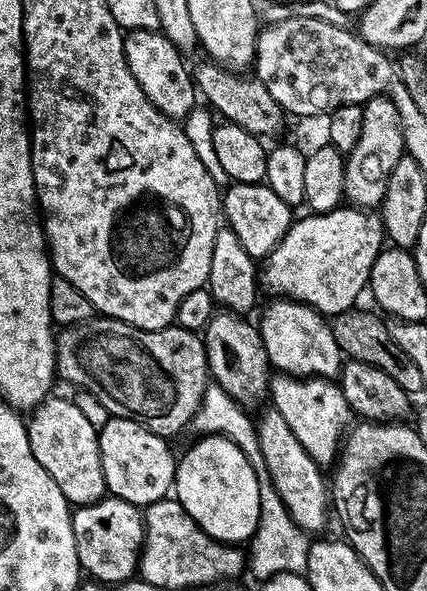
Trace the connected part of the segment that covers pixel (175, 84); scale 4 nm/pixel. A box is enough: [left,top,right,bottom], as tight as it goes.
[123,30,197,122]

